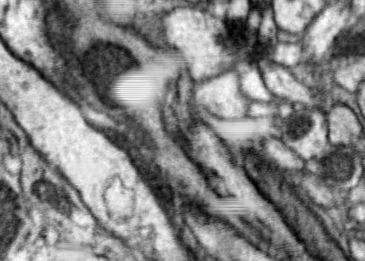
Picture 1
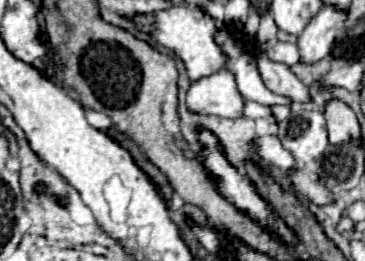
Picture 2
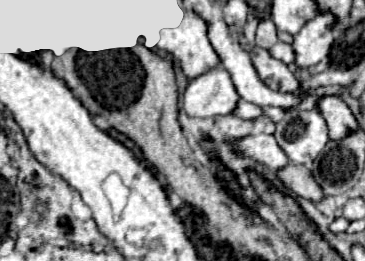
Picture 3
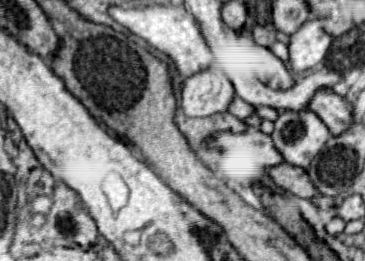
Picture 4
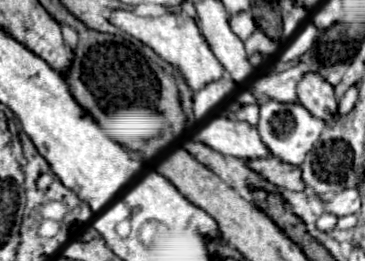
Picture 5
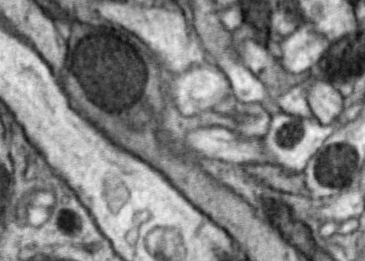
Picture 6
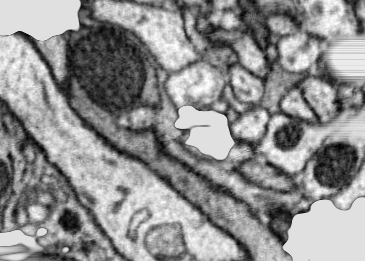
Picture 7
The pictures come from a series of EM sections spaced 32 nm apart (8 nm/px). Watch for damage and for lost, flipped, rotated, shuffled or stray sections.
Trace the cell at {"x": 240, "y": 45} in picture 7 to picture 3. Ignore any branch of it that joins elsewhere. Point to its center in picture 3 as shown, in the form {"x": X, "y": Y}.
{"x": 274, "y": 73}

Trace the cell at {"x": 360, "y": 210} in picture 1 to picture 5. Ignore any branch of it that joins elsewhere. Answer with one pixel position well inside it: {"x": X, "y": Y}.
{"x": 347, "y": 202}

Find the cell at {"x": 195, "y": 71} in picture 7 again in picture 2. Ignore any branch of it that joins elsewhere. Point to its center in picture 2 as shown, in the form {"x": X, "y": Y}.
{"x": 216, "y": 95}

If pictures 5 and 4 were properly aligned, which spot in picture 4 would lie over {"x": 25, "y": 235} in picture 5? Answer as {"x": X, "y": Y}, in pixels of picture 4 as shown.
{"x": 14, "y": 225}

